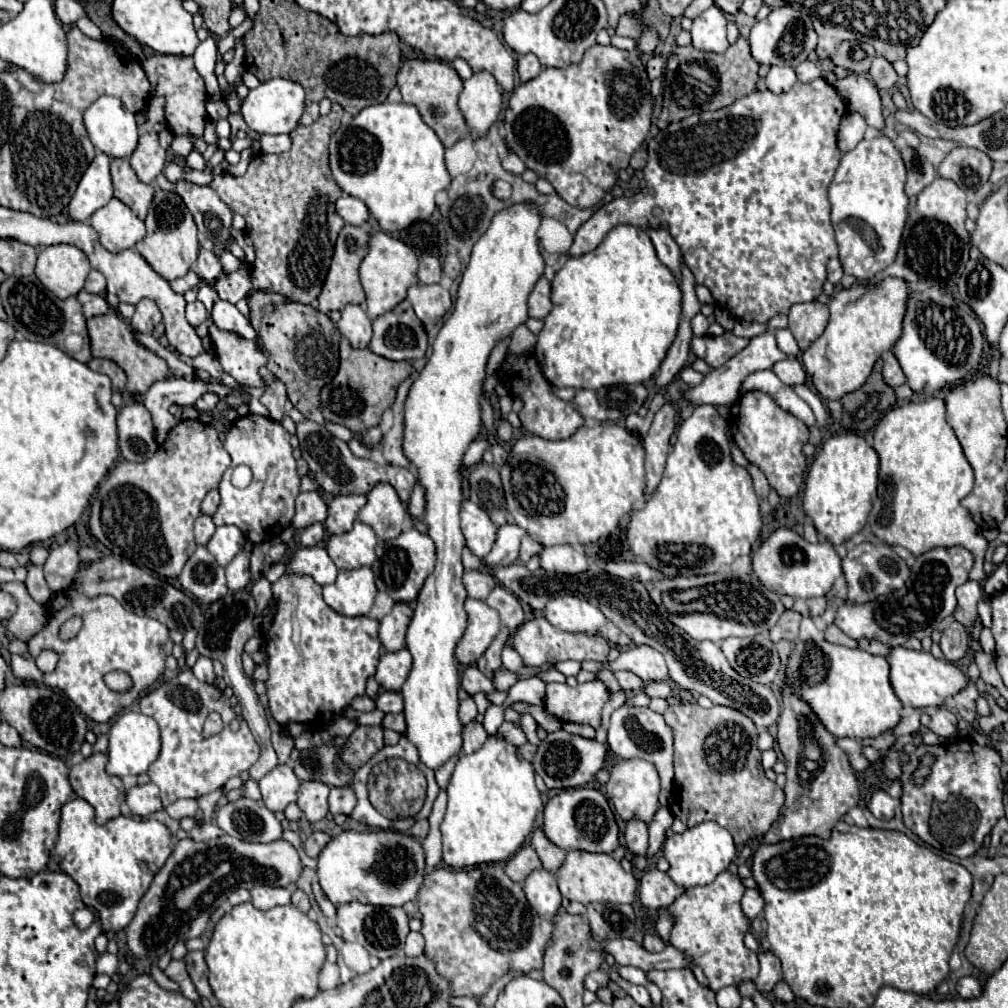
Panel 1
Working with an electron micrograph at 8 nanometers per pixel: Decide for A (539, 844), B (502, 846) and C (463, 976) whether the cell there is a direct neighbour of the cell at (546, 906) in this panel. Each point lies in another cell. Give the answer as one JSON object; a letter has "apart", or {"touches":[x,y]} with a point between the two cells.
{"A":{"touches":[548,870]},"B":"apart","C":{"touches":[531,906]}}

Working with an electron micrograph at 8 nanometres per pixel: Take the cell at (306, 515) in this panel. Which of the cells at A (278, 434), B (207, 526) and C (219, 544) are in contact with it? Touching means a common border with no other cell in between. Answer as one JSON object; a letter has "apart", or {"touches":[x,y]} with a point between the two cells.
{"A":{"touches":[294,508]},"B":"apart","C":"apart"}

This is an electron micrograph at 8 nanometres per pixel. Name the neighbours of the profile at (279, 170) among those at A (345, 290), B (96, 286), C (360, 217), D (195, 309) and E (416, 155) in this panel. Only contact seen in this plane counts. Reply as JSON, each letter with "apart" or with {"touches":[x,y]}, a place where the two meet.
{"A":{"touches":[329,265]},"B":"apart","C":{"touches":[337,211]},"D":"apart","E":{"touches":[328,161]}}

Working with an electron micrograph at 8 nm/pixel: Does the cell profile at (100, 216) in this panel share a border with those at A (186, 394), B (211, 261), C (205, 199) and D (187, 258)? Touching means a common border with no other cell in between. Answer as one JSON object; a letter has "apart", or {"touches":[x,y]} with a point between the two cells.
{"A":"apart","B":"apart","C":"apart","D":{"touches":[144,236]}}

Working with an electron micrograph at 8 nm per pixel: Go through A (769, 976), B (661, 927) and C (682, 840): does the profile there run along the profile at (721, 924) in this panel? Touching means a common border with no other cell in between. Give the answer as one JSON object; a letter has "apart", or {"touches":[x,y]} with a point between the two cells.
{"A":{"touches":[758,965]},"B":{"touches":[673,923]},"C":{"touches":[708,882]}}

